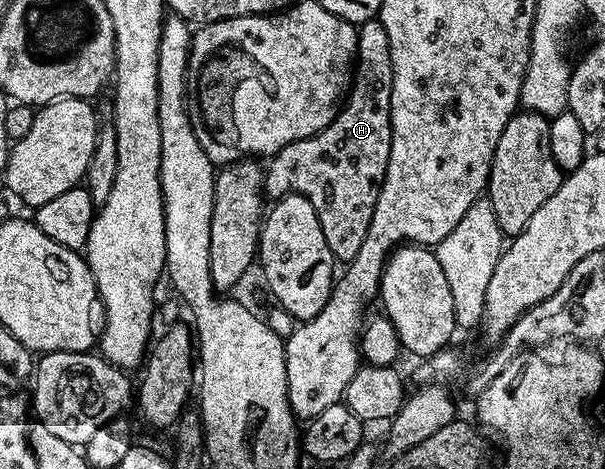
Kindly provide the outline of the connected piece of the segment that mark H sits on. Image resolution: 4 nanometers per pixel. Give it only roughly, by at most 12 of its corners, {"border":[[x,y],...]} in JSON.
{"border":[[357,26],[337,119],[268,159],[264,193],[302,194],[355,260],[391,156],[391,44]]}

